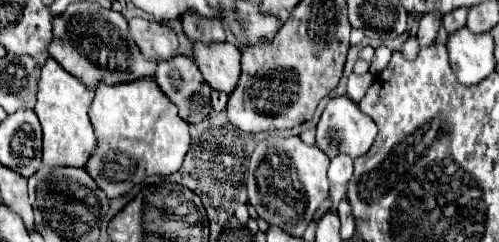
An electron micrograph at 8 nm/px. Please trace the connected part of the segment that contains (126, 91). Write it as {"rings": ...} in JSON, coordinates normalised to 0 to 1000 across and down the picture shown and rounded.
{"rings":[[[309,331],[236,355],[200,347],[176,479],[196,562],[196,603],[172,702],[220,818],[253,810],[293,727],[353,719],[381,620],[377,512],[361,496],[357,446],[321,380]]]}

